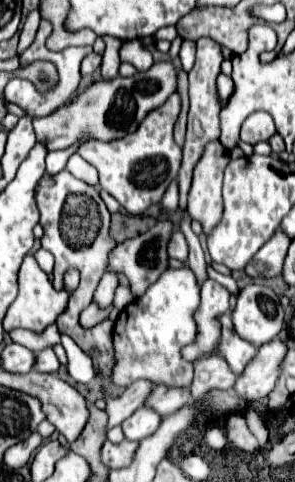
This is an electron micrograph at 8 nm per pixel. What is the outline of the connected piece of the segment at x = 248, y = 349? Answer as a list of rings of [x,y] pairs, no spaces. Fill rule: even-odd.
[[[227,314],[217,318],[221,324],[221,338],[219,338],[219,352],[221,356],[227,360],[229,368],[233,370],[235,376],[243,374],[245,366],[255,358],[257,350],[255,346],[251,346],[249,342],[243,342],[243,338],[239,338],[239,334],[235,334],[233,322]]]

